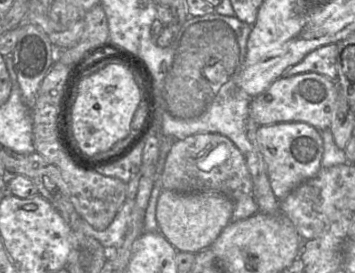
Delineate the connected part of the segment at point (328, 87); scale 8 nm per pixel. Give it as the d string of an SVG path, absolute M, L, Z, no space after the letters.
M314 72L296 74L276 79L266 91L254 97L250 103L250 116L259 126L280 122L305 122L322 131L331 127L337 112L338 97L338 87L328 77Z

